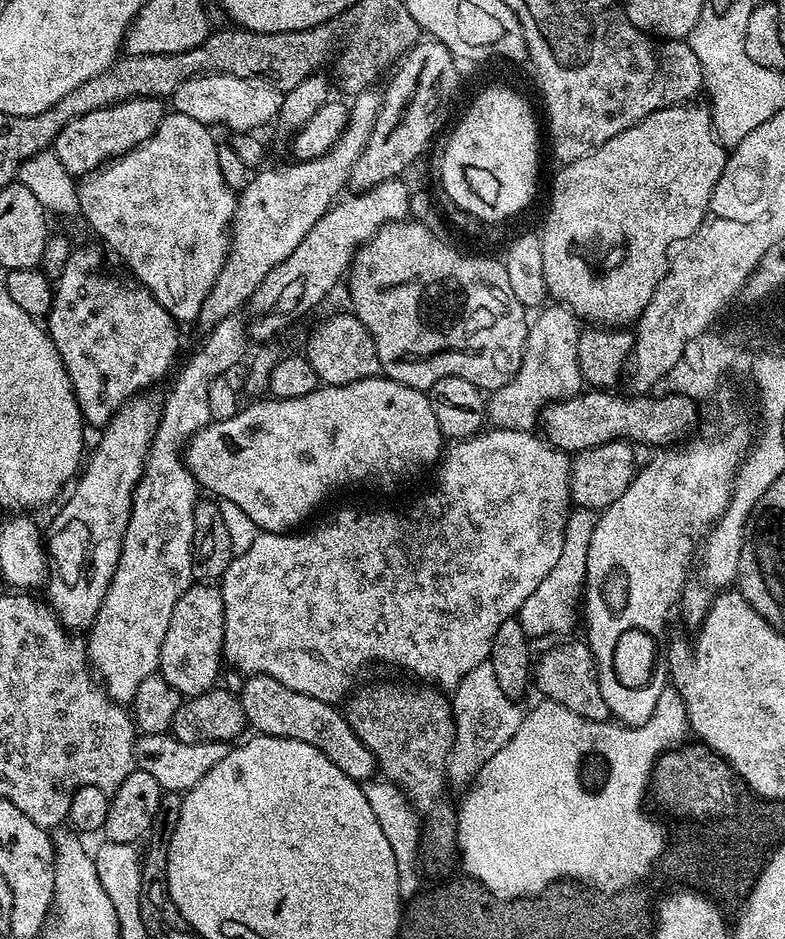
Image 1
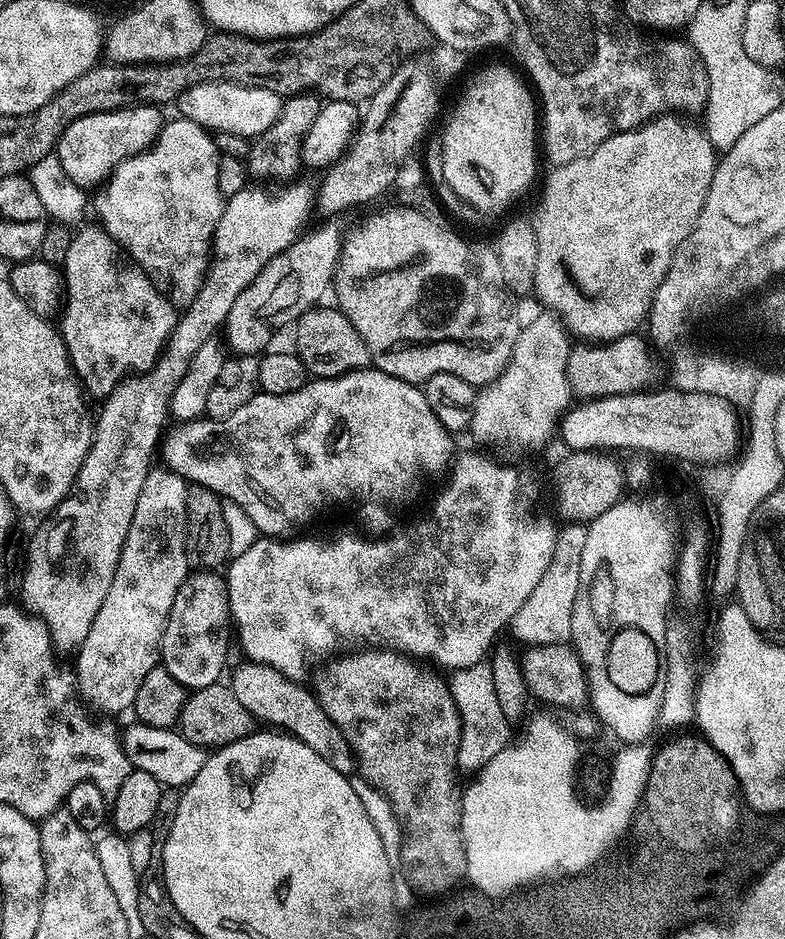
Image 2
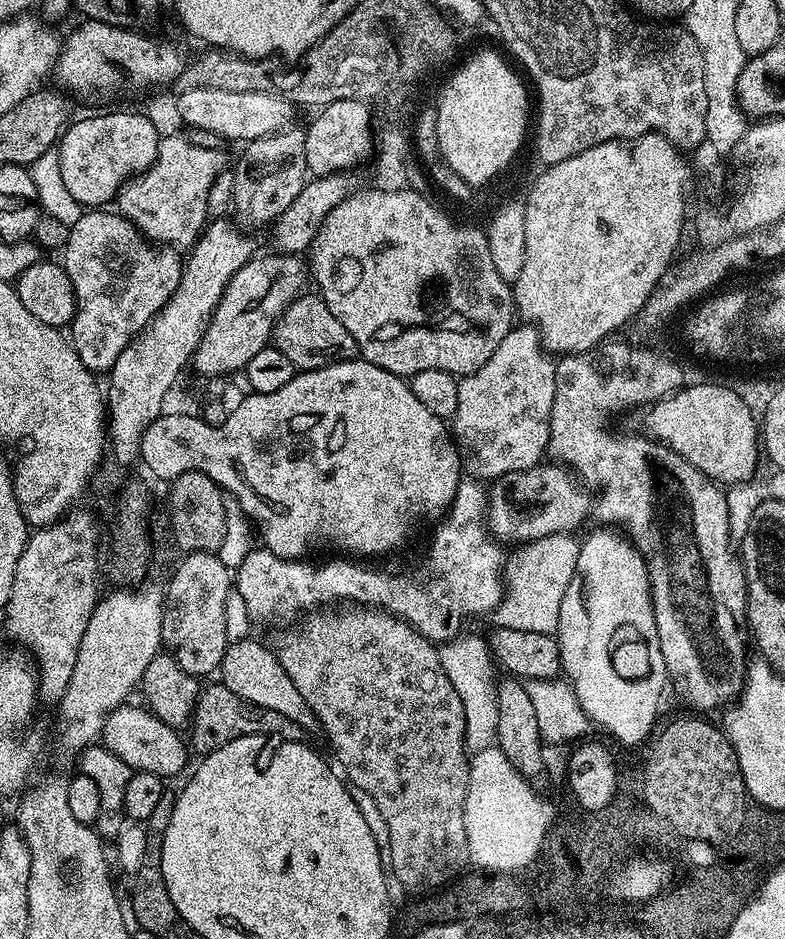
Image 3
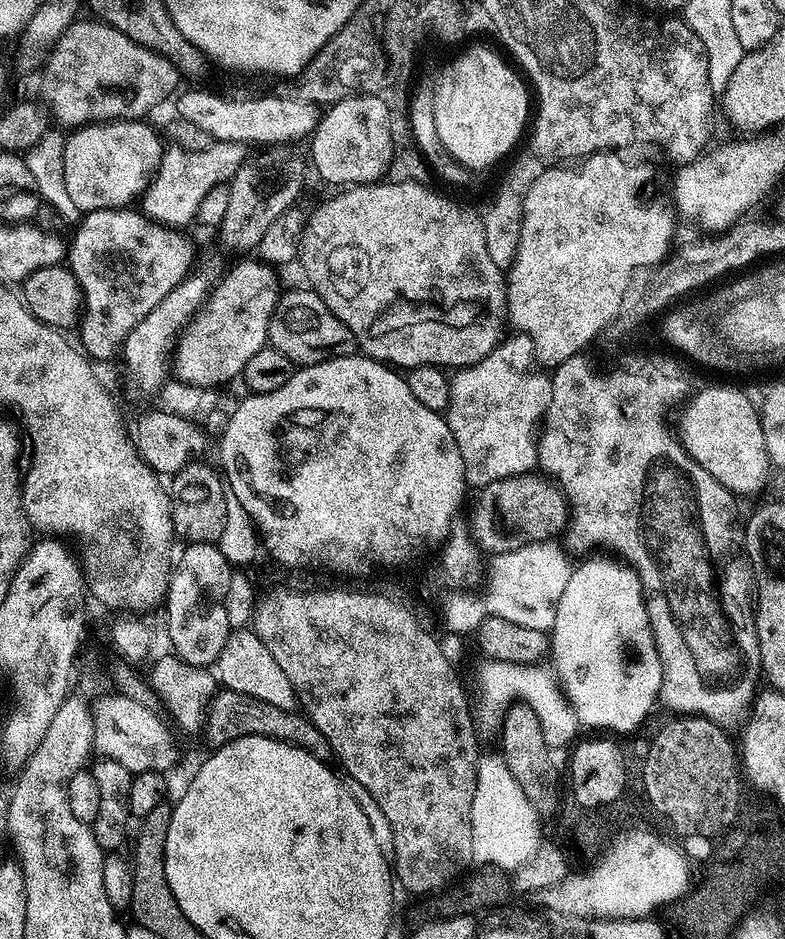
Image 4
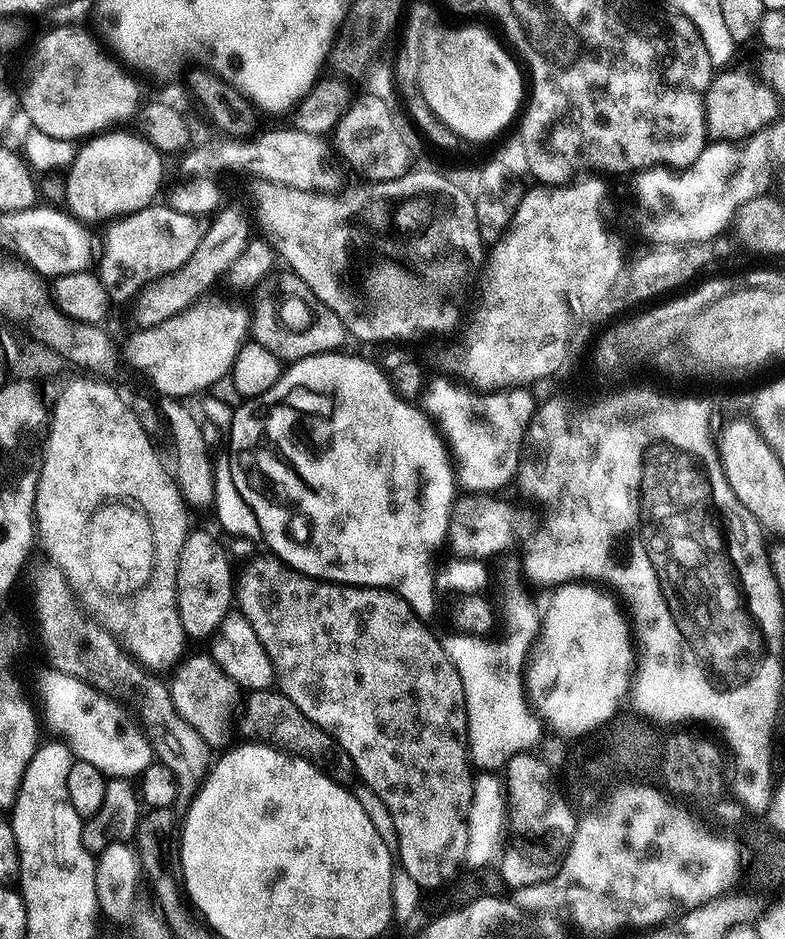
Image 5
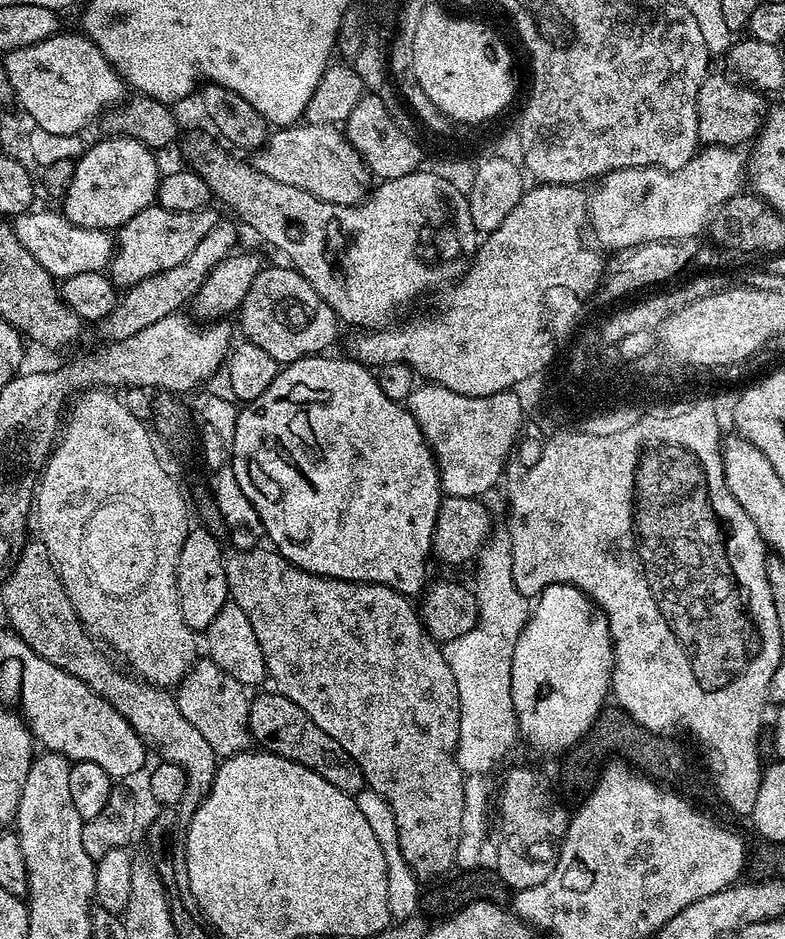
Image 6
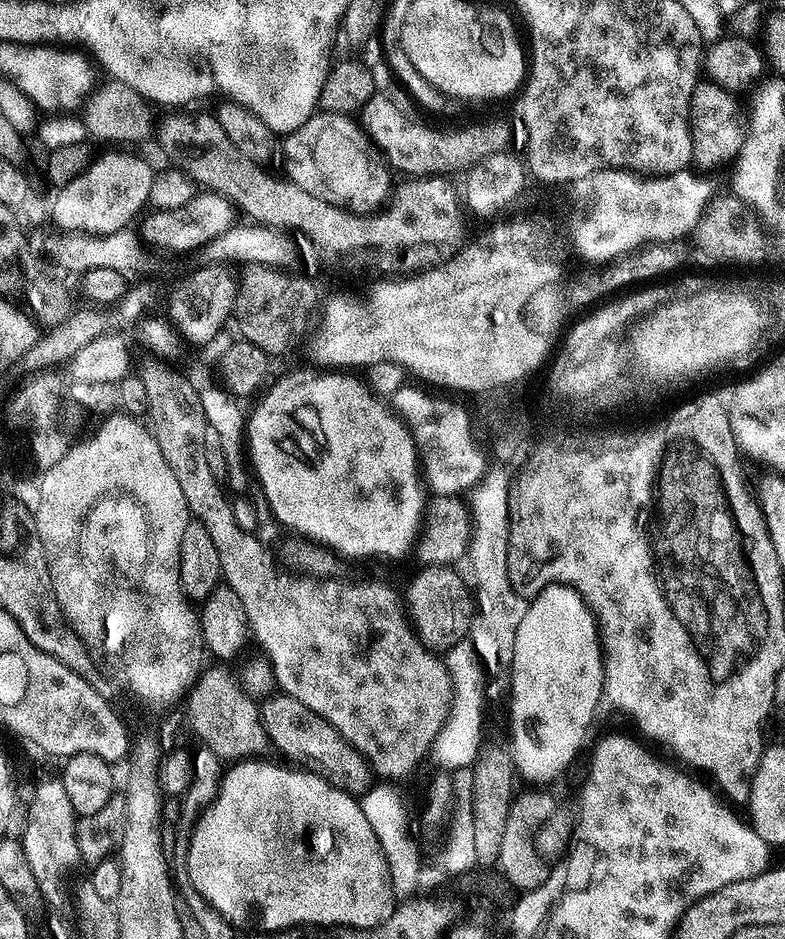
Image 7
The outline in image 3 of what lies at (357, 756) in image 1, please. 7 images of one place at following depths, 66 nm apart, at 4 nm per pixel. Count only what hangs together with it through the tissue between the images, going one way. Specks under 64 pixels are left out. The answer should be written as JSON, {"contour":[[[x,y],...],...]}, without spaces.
{"contour":[[[236,640],[229,643],[228,649],[218,669],[219,683],[226,686],[238,698],[250,702],[254,706],[266,706],[266,710],[275,710],[278,714],[286,714],[294,722],[304,728],[305,733],[317,731],[316,715],[306,706],[306,698],[298,694],[298,686],[290,682],[290,674],[282,670],[282,662],[276,657],[275,651],[256,640]]]}

